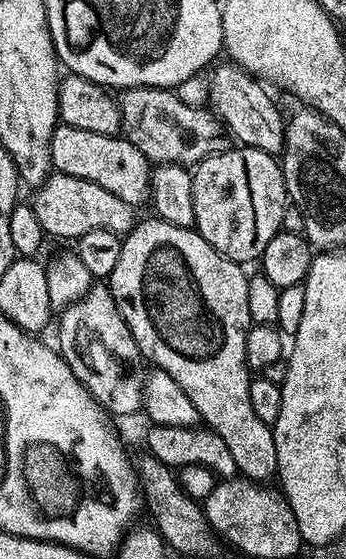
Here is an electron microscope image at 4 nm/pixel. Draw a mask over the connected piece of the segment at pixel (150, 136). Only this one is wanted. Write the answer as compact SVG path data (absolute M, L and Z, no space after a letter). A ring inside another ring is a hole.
M139 86L124 89L115 101L121 115L120 135L127 142L131 142L131 146L135 146L135 150L142 152L154 165L196 166L216 152L225 151L227 147L224 124L208 107L189 106L181 102L176 91Z

